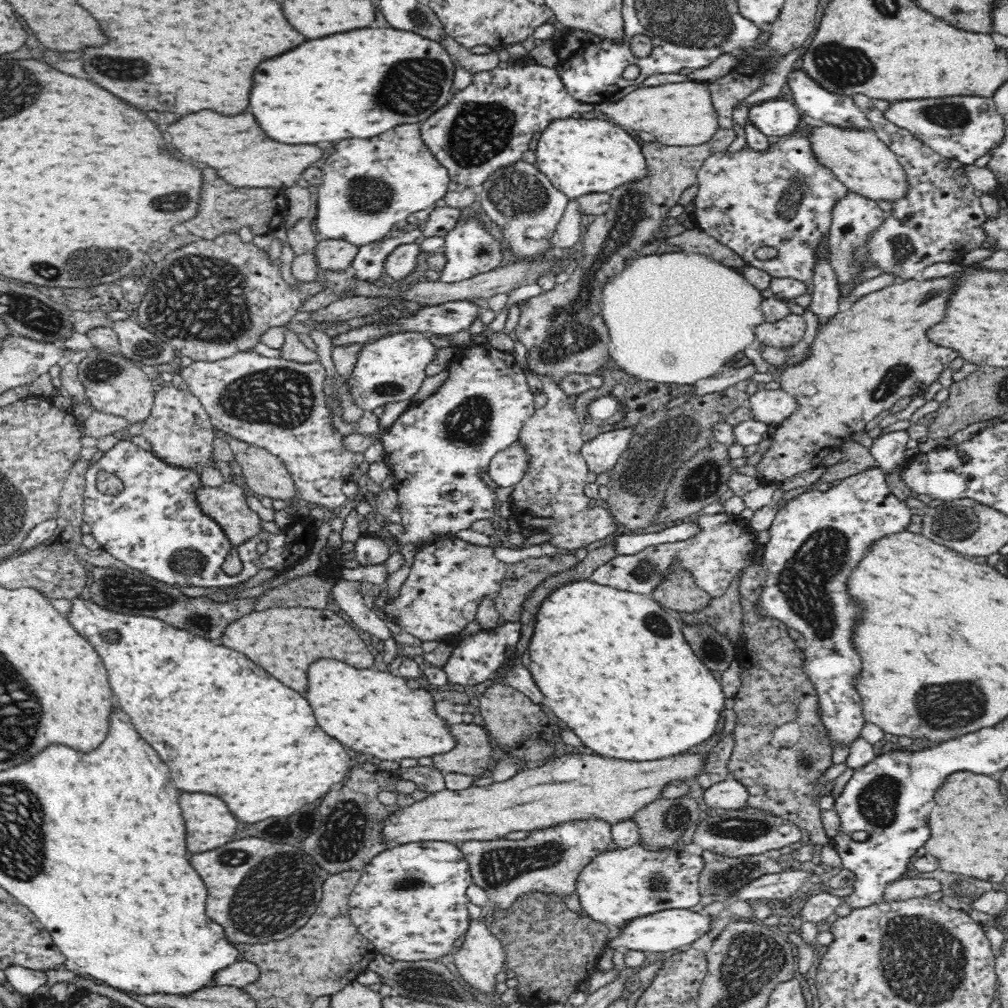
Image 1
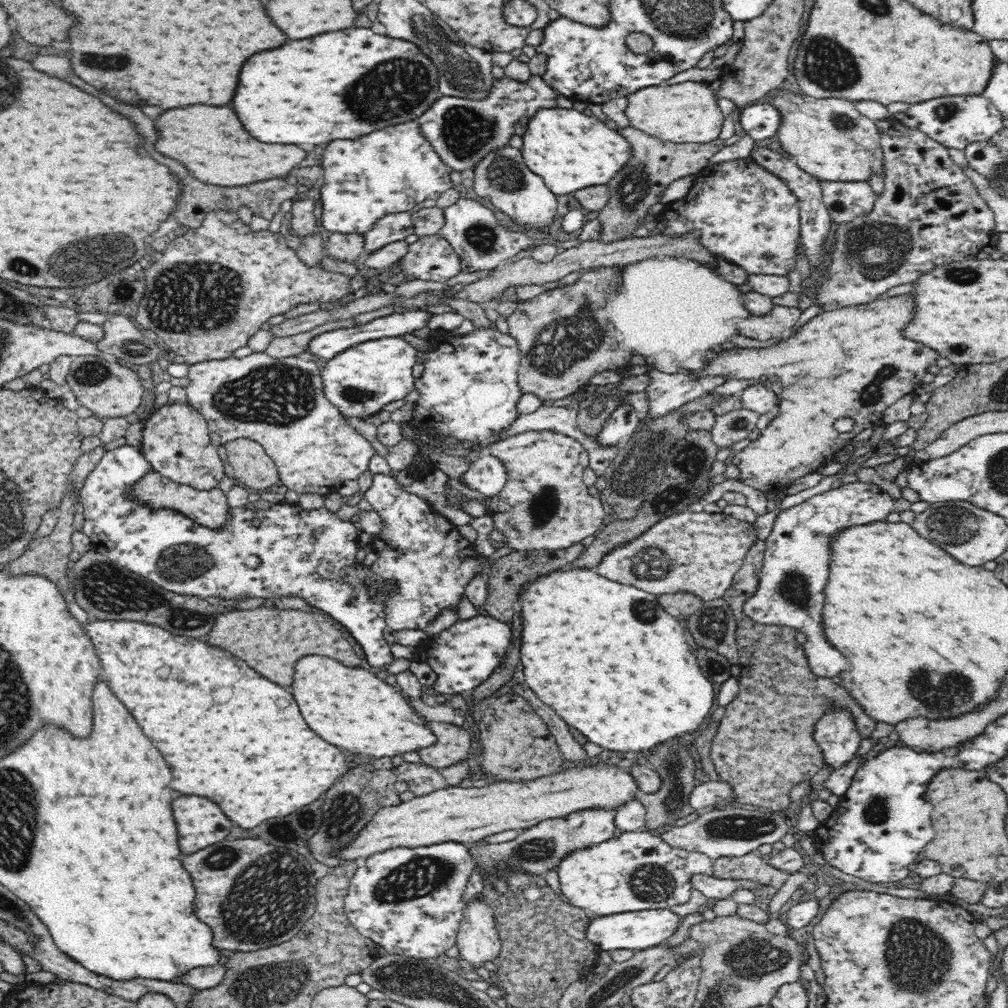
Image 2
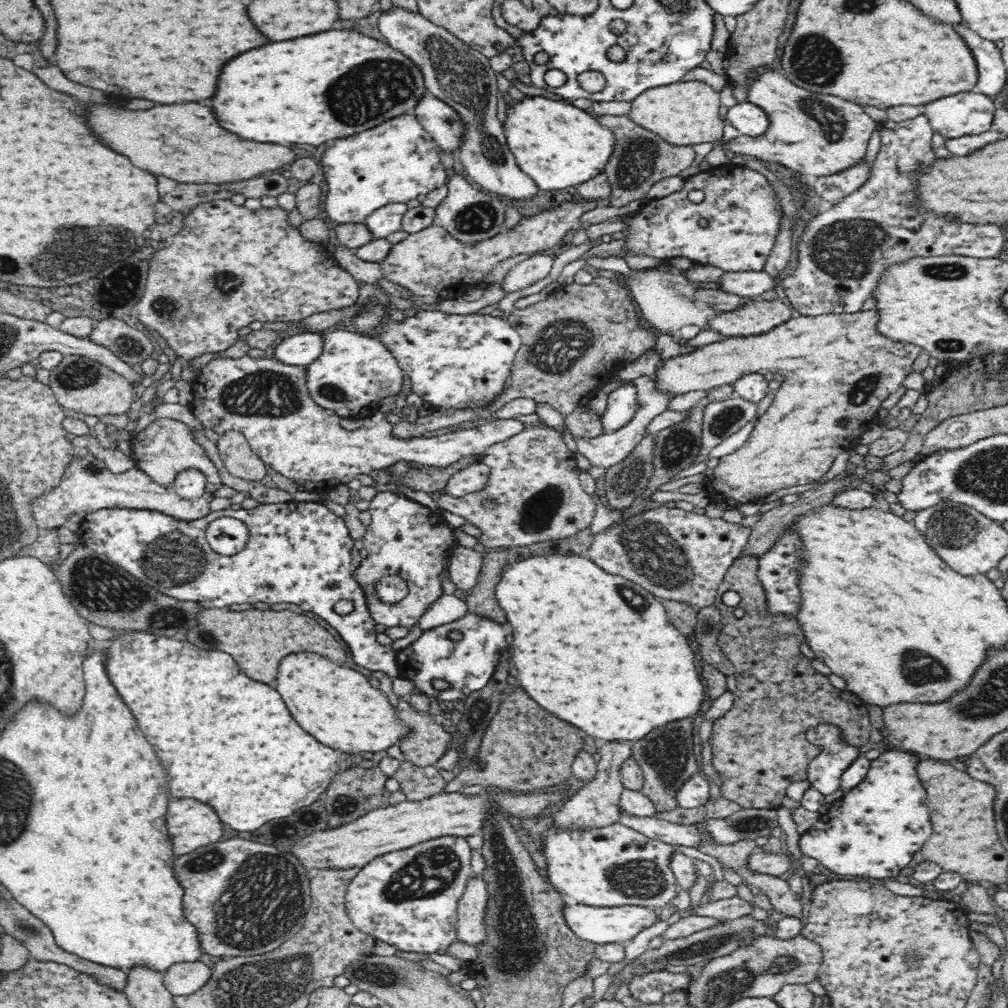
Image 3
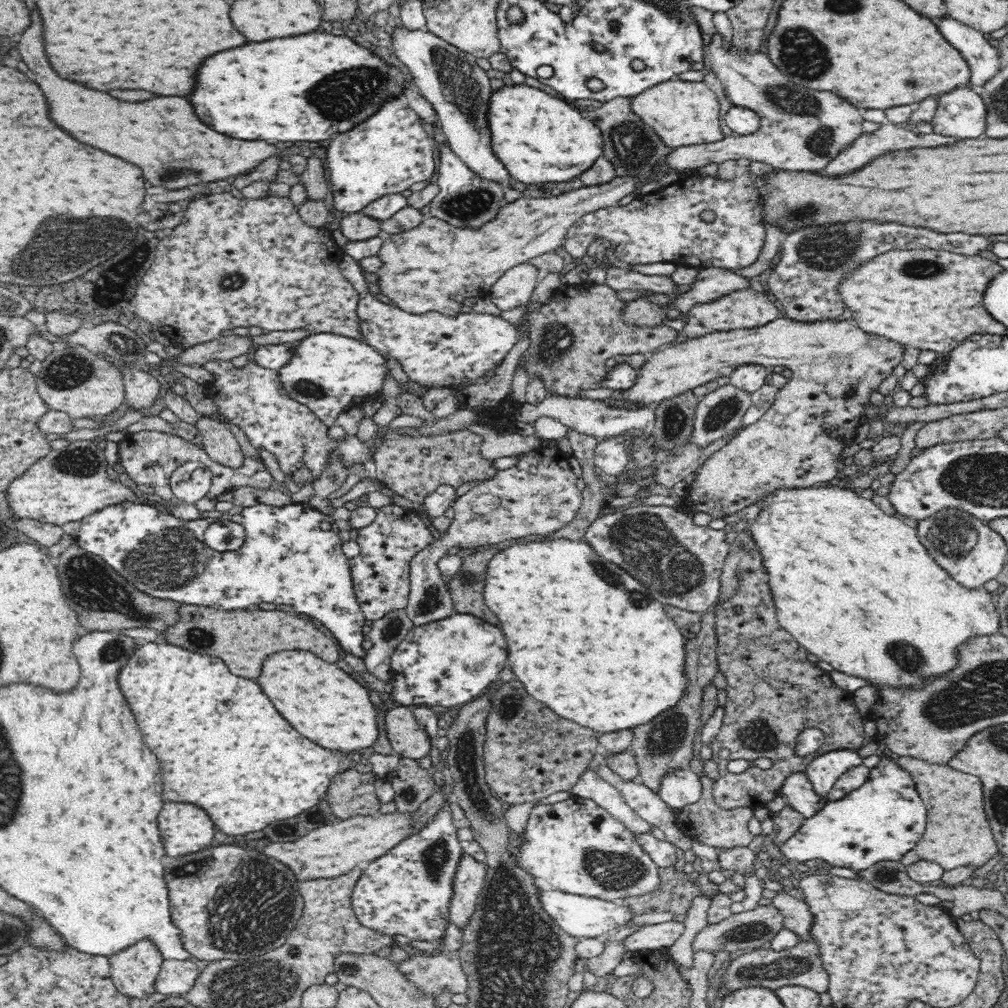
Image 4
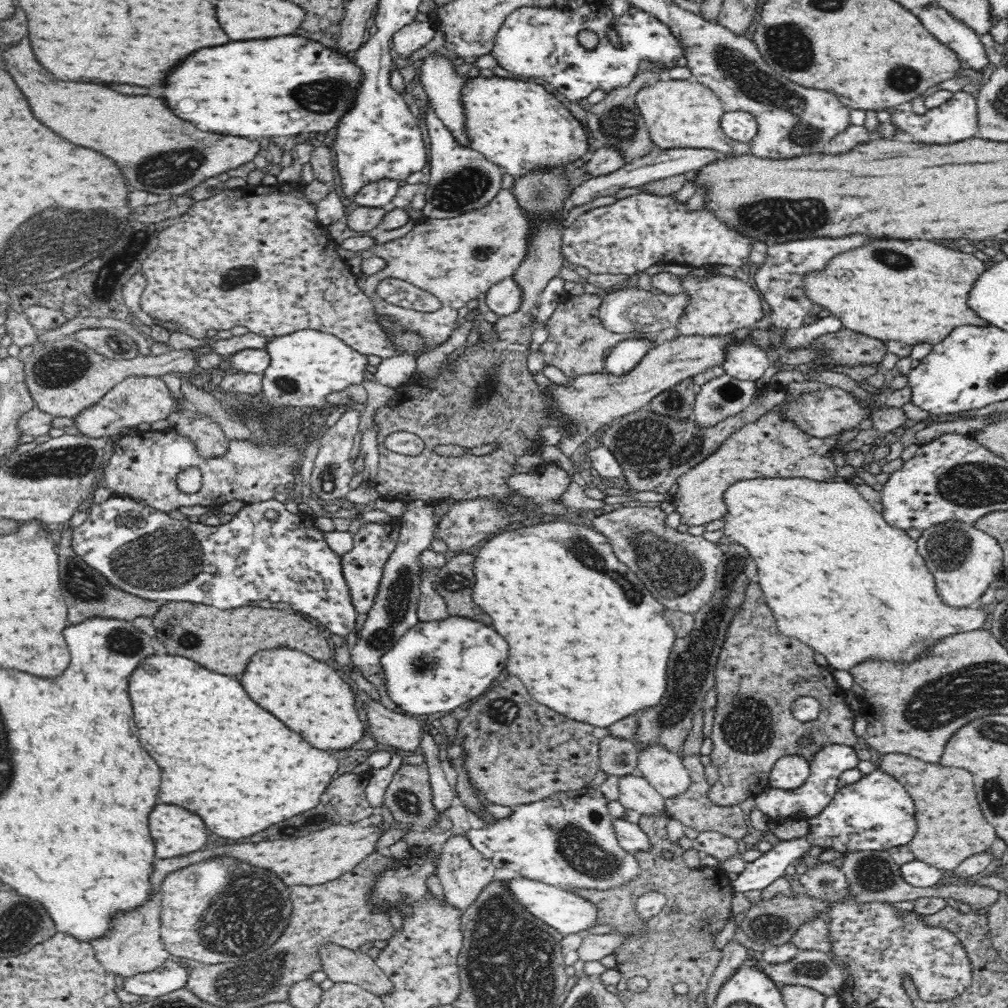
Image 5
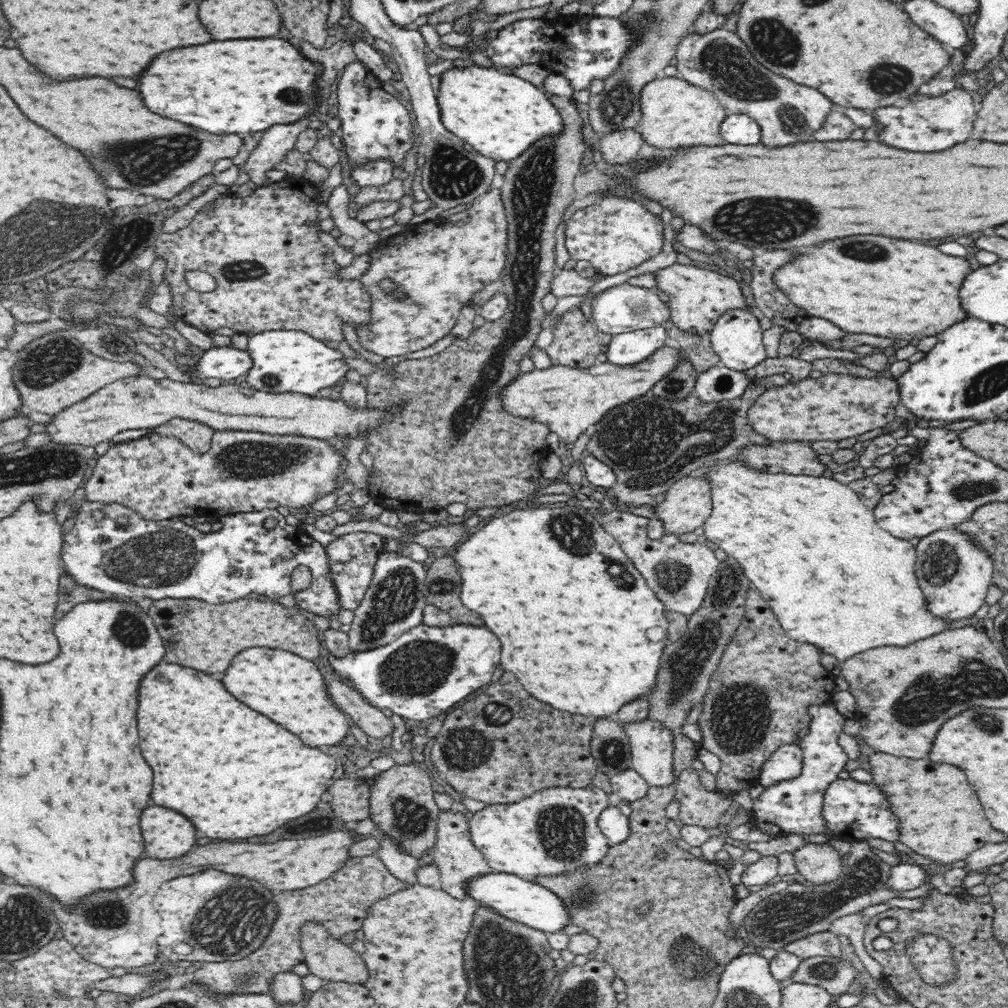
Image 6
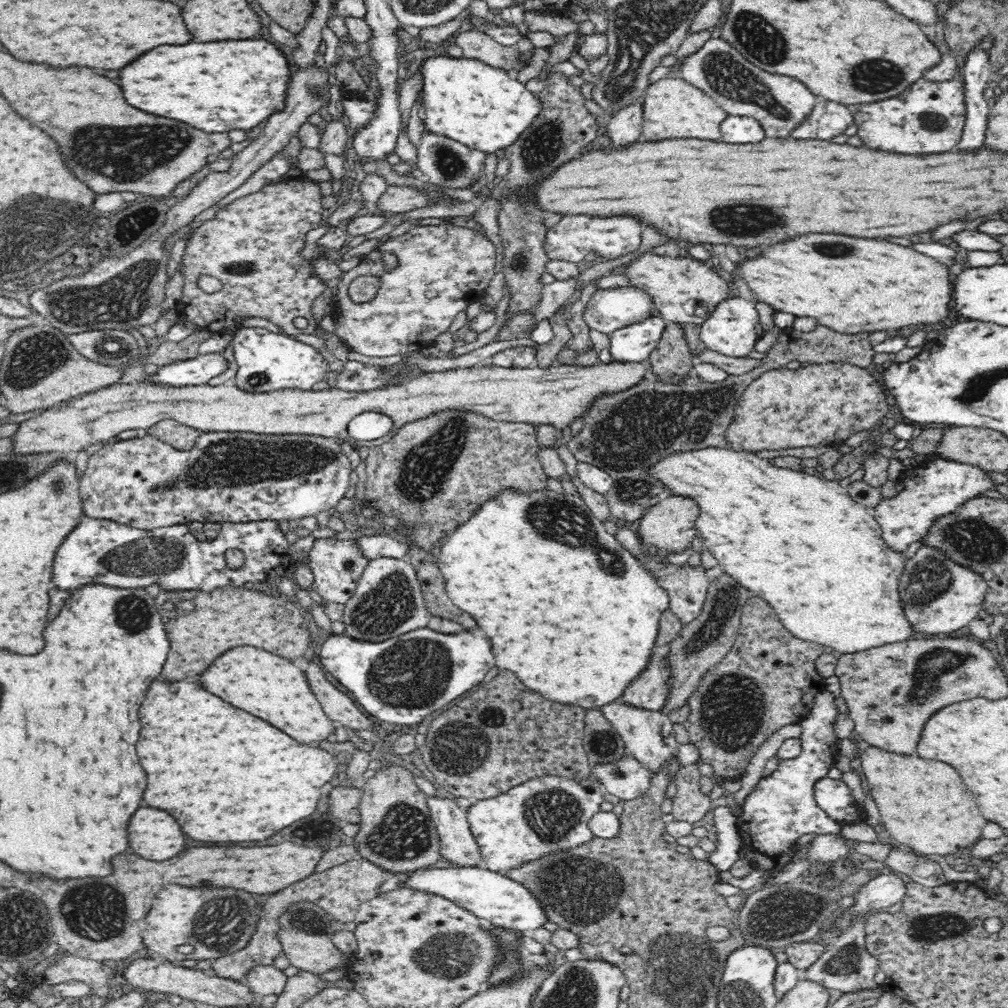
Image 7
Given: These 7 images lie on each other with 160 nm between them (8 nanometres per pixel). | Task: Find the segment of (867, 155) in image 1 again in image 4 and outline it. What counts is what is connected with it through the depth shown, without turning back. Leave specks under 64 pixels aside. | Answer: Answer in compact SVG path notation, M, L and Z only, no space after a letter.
M717 32L712 36L704 36L703 40L703 63L704 71L713 72L716 78L725 88L727 98L734 106L749 108L758 114L761 125L757 132L747 135L741 139L727 139L714 143L691 145L679 147L670 152L662 164L654 168L654 176L667 176L671 171L686 171L689 169L696 172L708 164L720 165L727 160L746 159L749 161L770 164L780 170L822 170L842 148L846 148L856 137L862 136L862 122L864 121L861 111L853 104L844 100L837 94L828 91L812 90L792 82L786 75L782 74L770 57L761 51L742 51L736 45L724 46L724 38Z

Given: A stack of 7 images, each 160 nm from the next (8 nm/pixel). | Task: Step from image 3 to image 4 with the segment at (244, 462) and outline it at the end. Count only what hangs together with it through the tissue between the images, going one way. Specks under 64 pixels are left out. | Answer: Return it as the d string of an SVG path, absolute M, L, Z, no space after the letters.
M201 416L194 426L202 435L202 448L214 462L233 469L242 466L244 458L242 448L224 424L216 419Z

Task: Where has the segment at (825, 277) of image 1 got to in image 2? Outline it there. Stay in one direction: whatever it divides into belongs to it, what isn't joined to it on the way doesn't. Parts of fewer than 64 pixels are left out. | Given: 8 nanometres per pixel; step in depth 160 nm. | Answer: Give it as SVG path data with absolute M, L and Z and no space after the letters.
M764 146L763 148L752 150L750 158L766 169L766 171L770 171L776 177L780 177L792 191L792 195L798 200L801 242L812 269L820 268L822 266L822 256L824 256L822 253L824 252L824 240L828 238L830 228L832 228L830 213L828 213L827 207L823 202L820 182L814 176L808 175L804 170L801 170L792 159L786 159L777 152L769 150L768 147L765 148Z

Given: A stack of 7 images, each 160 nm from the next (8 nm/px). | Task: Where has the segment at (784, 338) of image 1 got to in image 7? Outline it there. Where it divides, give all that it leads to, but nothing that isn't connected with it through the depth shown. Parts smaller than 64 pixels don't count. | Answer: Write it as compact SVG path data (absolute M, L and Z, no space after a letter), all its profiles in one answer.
M644 252L630 261L628 268L624 270L624 277L628 277L629 284L634 288L640 288L651 296L653 308L660 312L661 317L667 323L701 325L714 312L718 303L728 298L728 282L722 279L720 270L716 270L713 264L700 263L698 259L685 257L668 257L666 255Z

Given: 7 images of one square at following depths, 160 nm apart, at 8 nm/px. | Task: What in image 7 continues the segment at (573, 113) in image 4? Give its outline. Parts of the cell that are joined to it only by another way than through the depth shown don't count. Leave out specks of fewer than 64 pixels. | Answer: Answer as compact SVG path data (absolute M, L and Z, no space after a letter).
M435 54L422 62L419 72L423 76L423 85L418 96L422 100L420 117L423 120L424 131L451 138L473 150L496 152L500 148L506 148L508 144L518 140L518 136L526 131L542 108L534 93L528 91L514 74L478 59Z

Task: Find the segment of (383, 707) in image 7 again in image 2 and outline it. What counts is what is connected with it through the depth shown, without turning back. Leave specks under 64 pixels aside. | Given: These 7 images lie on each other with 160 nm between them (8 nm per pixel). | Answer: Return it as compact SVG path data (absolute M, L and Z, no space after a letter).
M477 615L470 620L459 620L447 630L444 630L436 638L430 638L427 642L417 646L417 654L420 660L428 663L428 666L436 672L438 679L429 691L437 695L453 695L463 692L474 691L482 682L490 679L495 669L503 660L502 656L506 654L506 650L510 648L512 642L512 630L508 623L498 621L494 617Z

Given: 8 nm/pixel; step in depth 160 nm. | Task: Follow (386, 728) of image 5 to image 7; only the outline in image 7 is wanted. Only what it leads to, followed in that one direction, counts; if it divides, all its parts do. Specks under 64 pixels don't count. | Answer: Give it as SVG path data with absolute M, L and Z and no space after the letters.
M310 662L304 670L308 684L312 688L312 692L316 694L318 702L322 704L326 716L330 720L340 722L342 726L354 730L371 730L373 726L378 726L380 720L372 721L370 716L362 707L352 698L348 698L346 694L342 694L340 690L336 690L322 674L320 666Z

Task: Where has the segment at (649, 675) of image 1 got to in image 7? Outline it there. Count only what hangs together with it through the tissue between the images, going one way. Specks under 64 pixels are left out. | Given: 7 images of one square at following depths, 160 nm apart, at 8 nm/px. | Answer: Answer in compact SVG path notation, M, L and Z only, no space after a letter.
M548 488L525 493L514 489L502 489L495 497L483 502L465 523L458 525L449 533L447 541L440 547L437 565L443 574L448 598L464 613L470 614L480 626L479 629L488 634L487 638L492 642L496 666L500 671L512 670L523 684L540 692L548 700L566 705L578 705L583 709L598 709L622 697L630 682L636 680L652 660L652 648L658 638L660 617L669 609L669 596L666 589L656 582L656 578L644 566L641 566L638 559L626 550L614 535L606 531L602 521L592 517L587 505L586 501L570 493L558 494Z

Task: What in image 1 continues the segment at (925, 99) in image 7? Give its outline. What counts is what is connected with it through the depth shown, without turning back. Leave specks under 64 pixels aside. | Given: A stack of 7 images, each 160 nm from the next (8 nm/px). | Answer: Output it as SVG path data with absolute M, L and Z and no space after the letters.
M947 96L928 100L898 100L883 111L885 117L908 130L938 155L960 166L970 166L998 146L1005 136L1005 122L996 110L993 97Z

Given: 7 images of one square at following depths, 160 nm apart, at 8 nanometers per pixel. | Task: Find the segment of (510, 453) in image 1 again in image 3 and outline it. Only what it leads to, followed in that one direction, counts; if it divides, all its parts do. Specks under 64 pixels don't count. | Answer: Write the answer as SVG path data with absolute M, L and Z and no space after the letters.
M480 460L474 464L468 464L454 476L450 476L447 485L443 488L442 493L449 494L454 498L460 498L465 494L476 492L478 489L485 487L489 477L491 467L482 463Z

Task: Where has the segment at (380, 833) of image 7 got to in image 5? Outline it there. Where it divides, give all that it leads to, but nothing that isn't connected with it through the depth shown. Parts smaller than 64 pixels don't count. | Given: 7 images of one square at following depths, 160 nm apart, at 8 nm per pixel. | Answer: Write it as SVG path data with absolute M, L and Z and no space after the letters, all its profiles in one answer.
M425 762L418 766L402 764L393 774L383 797L383 804L401 825L430 829L438 821L439 814L432 803L430 775Z

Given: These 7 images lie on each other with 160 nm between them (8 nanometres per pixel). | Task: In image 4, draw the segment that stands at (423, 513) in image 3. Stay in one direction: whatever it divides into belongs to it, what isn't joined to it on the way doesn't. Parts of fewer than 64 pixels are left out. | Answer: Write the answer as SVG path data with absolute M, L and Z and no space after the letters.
M392 503L376 509L376 513L371 524L358 529L356 541L360 545L360 554L349 559L357 603L364 617L373 622L408 604L410 561L434 540L434 534L413 509Z

